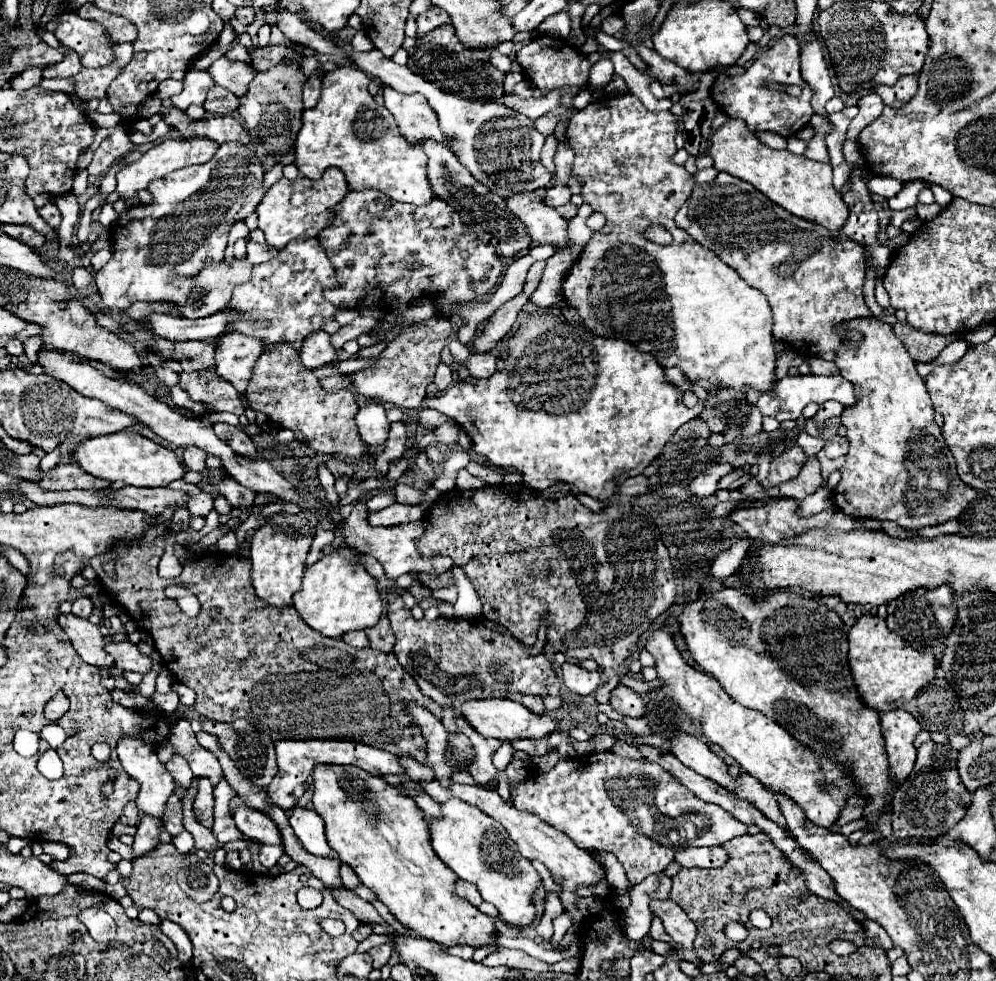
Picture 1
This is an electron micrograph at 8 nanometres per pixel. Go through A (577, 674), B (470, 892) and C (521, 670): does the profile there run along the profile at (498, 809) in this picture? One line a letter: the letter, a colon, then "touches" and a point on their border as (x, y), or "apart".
A: apart
B: apart
C: apart

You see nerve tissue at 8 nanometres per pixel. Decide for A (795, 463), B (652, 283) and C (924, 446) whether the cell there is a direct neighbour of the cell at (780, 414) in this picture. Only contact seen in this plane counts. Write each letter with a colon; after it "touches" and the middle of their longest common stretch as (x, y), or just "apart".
A: apart
B: touches (771, 388)
C: touches (853, 387)

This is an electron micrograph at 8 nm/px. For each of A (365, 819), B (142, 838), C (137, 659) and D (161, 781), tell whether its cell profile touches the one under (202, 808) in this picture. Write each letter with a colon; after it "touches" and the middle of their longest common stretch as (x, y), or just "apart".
A: apart
B: apart
C: apart
D: apart

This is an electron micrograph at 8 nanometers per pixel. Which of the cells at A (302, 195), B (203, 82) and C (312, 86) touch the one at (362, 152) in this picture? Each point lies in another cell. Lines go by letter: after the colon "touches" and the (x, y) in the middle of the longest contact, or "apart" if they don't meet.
A: touches (325, 170)
B: apart
C: touches (319, 95)

